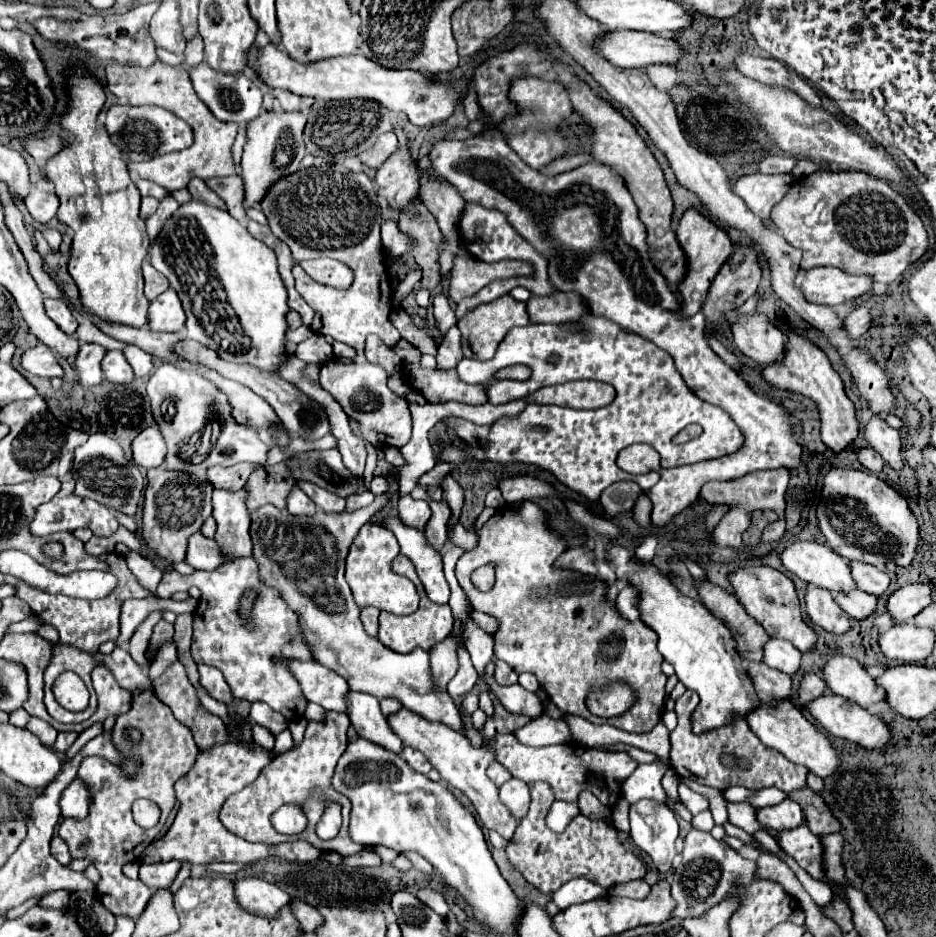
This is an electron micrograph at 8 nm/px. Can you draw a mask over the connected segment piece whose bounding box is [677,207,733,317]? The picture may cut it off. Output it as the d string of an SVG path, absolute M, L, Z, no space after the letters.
M689 207L689 211L685 211L683 217L679 219L677 239L687 255L687 275L685 275L683 283L679 283L679 293L683 295L681 315L691 317L703 307L703 301L705 301L705 295L709 291L713 277L717 275L719 267L727 261L727 257L733 253L733 241L721 227L717 227L713 221L709 221L705 215L701 215L695 207Z

